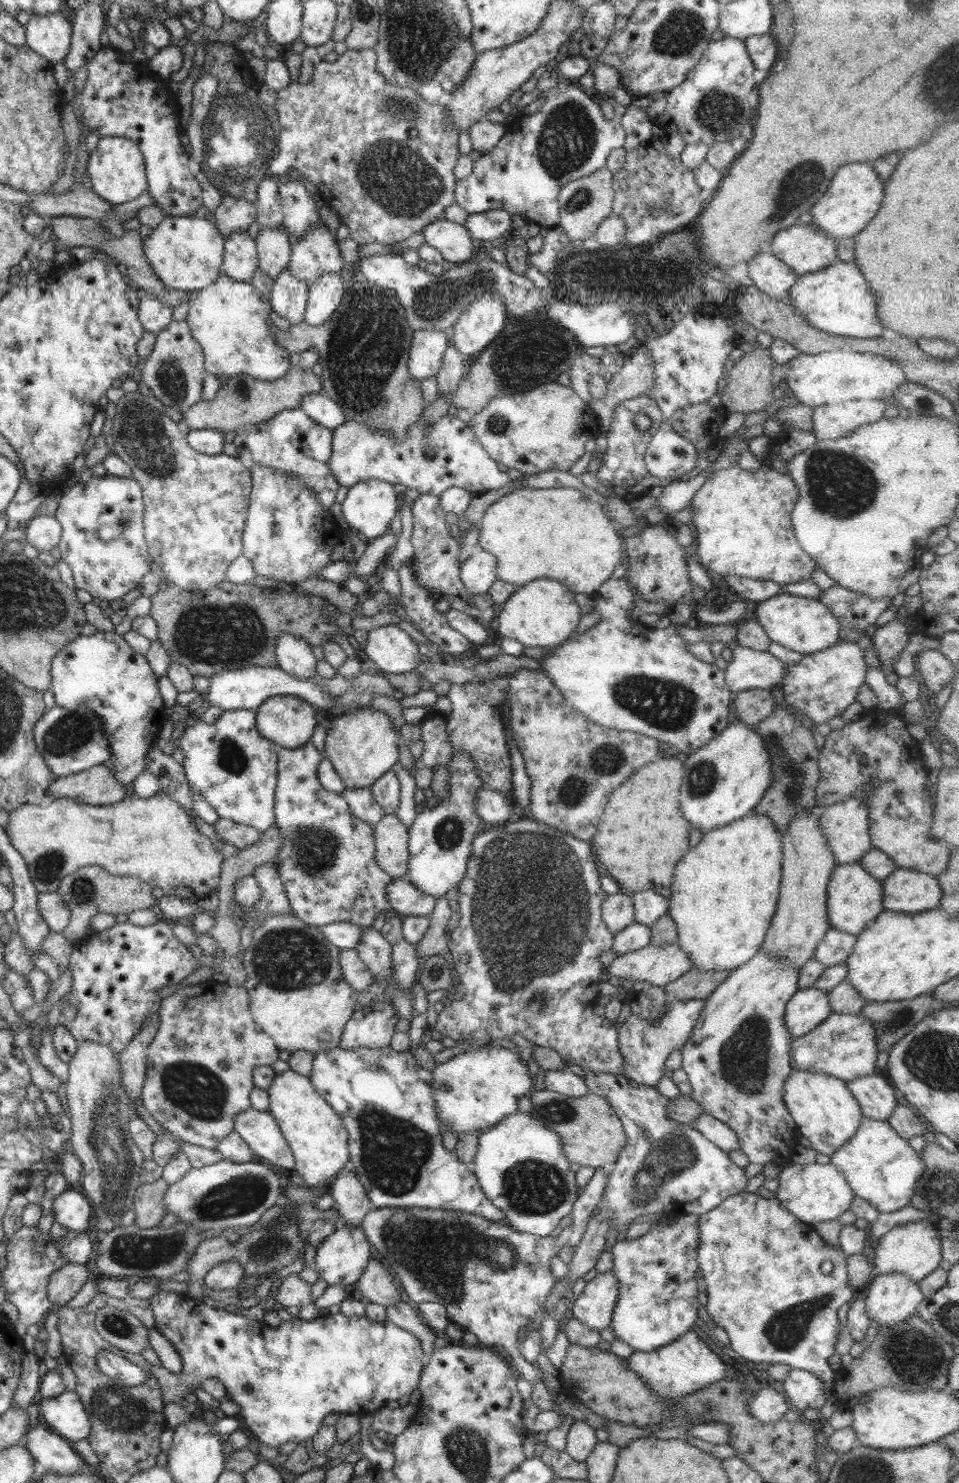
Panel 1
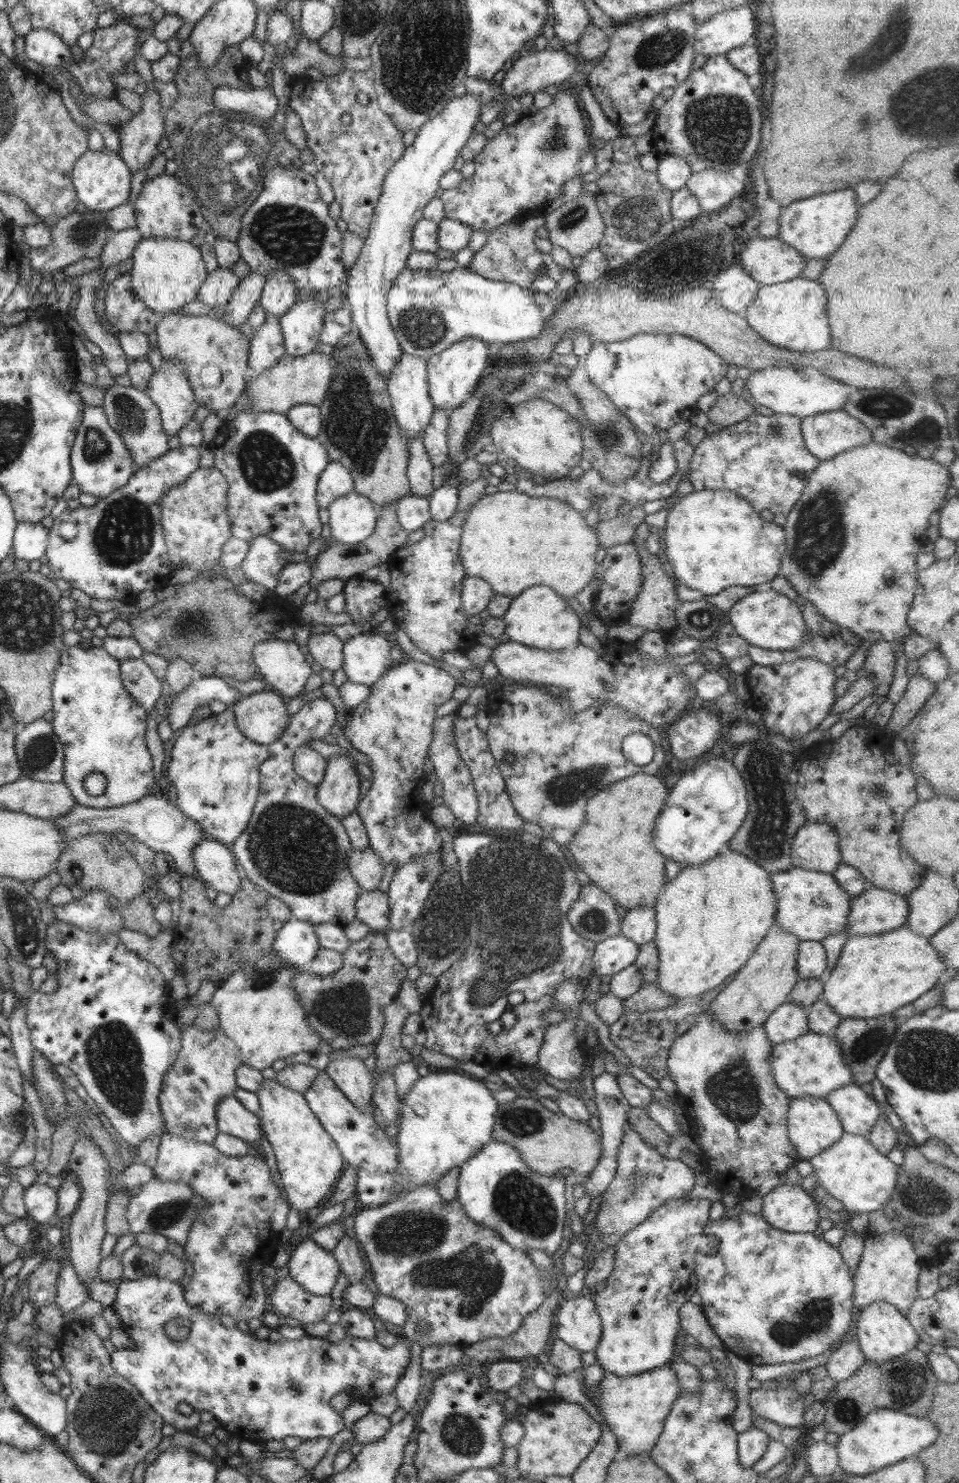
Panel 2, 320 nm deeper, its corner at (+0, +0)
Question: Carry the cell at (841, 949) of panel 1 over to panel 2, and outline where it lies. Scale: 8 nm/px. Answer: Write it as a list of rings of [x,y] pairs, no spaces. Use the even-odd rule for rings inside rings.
[[[804,940],[798,945],[798,979],[819,979],[827,967],[827,956],[822,941]]]

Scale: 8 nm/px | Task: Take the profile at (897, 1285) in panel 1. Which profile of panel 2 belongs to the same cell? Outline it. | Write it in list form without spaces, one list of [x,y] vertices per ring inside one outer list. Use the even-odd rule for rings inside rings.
[[[883,1301],[874,1302],[856,1312],[852,1334],[864,1356],[872,1362],[886,1362],[898,1358],[914,1349],[919,1340],[906,1315],[896,1306]]]

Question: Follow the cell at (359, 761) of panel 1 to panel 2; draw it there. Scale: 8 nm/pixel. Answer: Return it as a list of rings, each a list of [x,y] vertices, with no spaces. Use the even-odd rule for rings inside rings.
[[[330,757],[324,781],[317,786],[318,803],[340,820],[354,813],[361,800],[360,778],[350,757]]]

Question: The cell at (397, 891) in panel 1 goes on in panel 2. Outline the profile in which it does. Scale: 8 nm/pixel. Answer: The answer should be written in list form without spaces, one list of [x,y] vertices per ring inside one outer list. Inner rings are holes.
[[[370,890],[361,892],[356,899],[356,920],[368,926],[371,932],[388,931],[390,905],[387,892]]]

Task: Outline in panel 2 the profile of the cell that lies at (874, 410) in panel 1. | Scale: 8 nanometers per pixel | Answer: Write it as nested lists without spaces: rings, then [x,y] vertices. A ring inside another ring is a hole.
[[[843,410],[803,418],[801,431],[806,449],[819,460],[828,460],[872,441],[870,429]]]

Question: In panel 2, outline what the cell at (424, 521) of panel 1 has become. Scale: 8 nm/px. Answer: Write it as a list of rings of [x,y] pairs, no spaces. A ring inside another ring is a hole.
[[[412,494],[399,499],[395,511],[400,526],[409,533],[421,530],[432,519],[428,505],[428,498]]]

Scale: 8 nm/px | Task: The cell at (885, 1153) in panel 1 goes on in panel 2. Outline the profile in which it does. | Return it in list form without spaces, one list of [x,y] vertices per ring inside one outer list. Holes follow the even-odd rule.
[[[845,1132],[830,1148],[808,1160],[818,1177],[818,1184],[840,1201],[845,1210],[854,1214],[880,1211],[894,1194],[899,1166],[876,1150],[866,1136]]]

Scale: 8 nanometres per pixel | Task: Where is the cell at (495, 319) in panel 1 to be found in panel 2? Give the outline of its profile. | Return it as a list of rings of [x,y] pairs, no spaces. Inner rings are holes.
[[[474,338],[453,343],[440,354],[430,357],[427,361],[428,387],[430,387],[430,400],[435,408],[445,408],[452,411],[461,406],[488,372],[491,358],[489,356],[489,344]]]

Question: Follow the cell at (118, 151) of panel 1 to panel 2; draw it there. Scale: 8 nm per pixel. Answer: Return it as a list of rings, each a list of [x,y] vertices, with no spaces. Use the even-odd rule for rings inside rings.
[[[106,147],[98,151],[88,149],[74,163],[71,177],[78,200],[90,210],[107,211],[129,200],[130,182],[132,182],[131,170],[114,149]]]

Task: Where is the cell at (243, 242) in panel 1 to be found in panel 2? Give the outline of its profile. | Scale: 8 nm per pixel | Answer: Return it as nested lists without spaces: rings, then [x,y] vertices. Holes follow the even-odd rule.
[[[216,267],[207,274],[197,296],[208,307],[224,307],[241,280],[229,268]]]

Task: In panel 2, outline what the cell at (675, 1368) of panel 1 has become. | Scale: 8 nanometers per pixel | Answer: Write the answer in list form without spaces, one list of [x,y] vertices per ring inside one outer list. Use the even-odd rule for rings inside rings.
[[[664,1364],[648,1372],[626,1376],[606,1372],[597,1387],[598,1398],[592,1398],[592,1405],[600,1411],[605,1424],[616,1435],[620,1452],[627,1455],[650,1453],[681,1389],[678,1376],[670,1365]]]

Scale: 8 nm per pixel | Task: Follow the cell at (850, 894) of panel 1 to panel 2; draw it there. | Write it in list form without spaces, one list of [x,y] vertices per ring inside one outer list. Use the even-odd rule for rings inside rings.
[[[795,868],[771,873],[772,890],[776,895],[776,925],[799,940],[822,941],[829,934],[844,933],[848,928],[851,900],[844,892],[833,873],[816,872]]]

